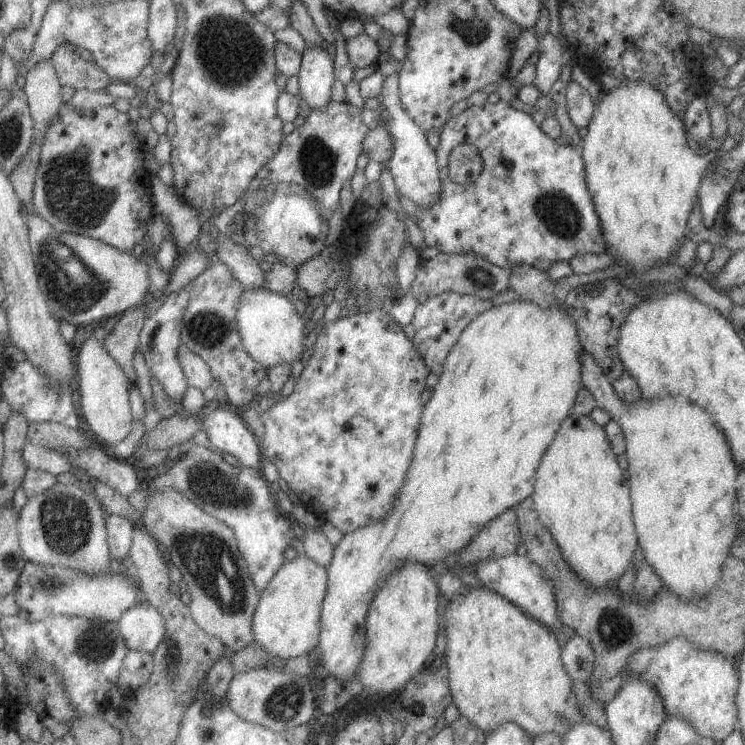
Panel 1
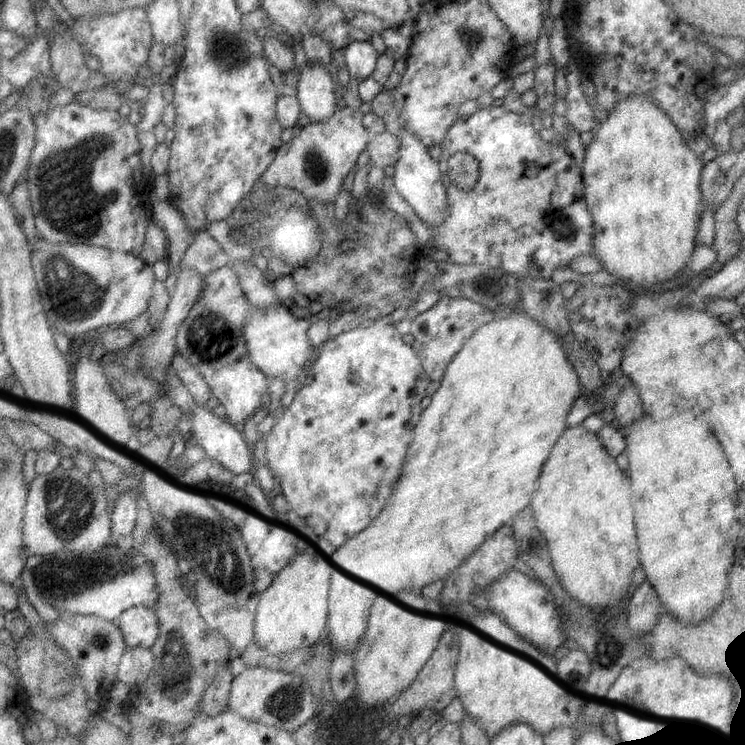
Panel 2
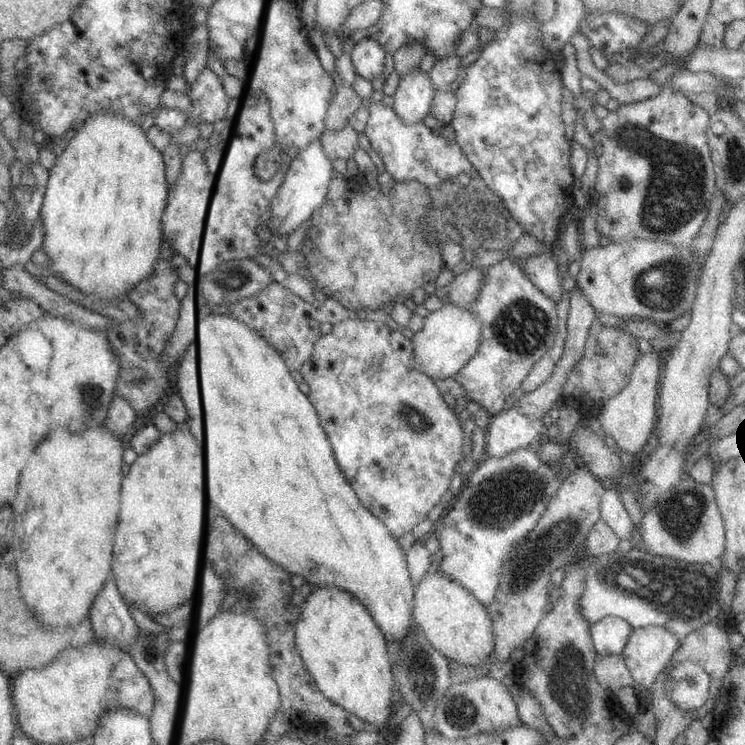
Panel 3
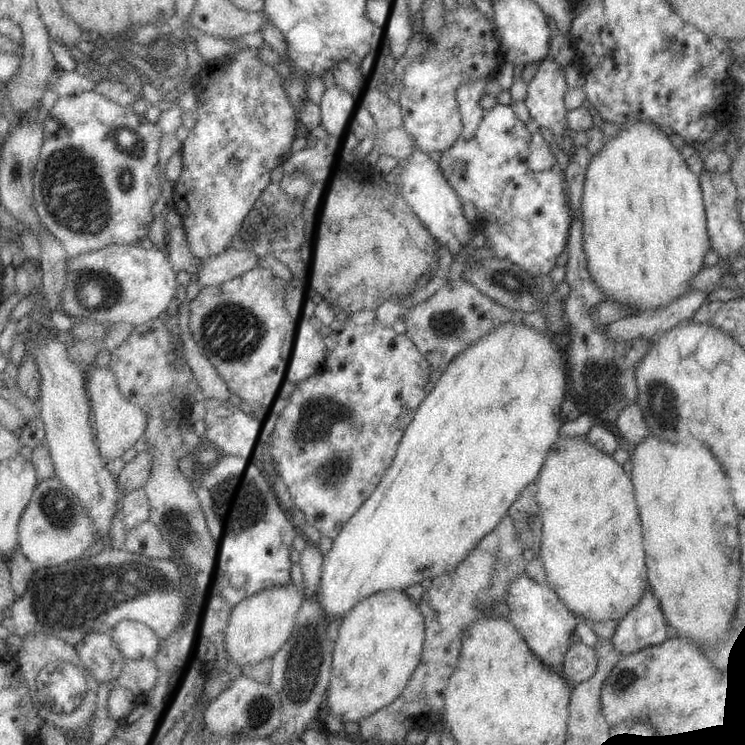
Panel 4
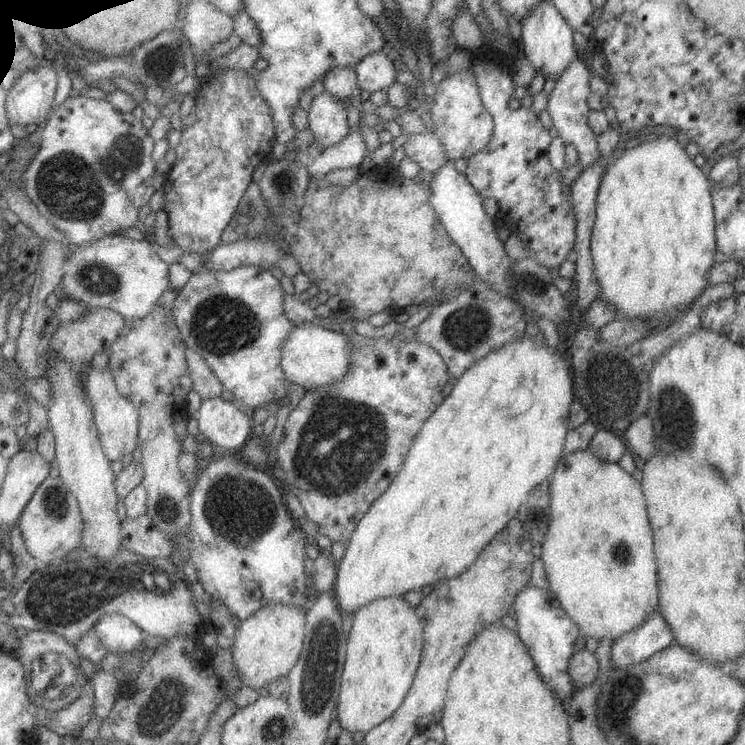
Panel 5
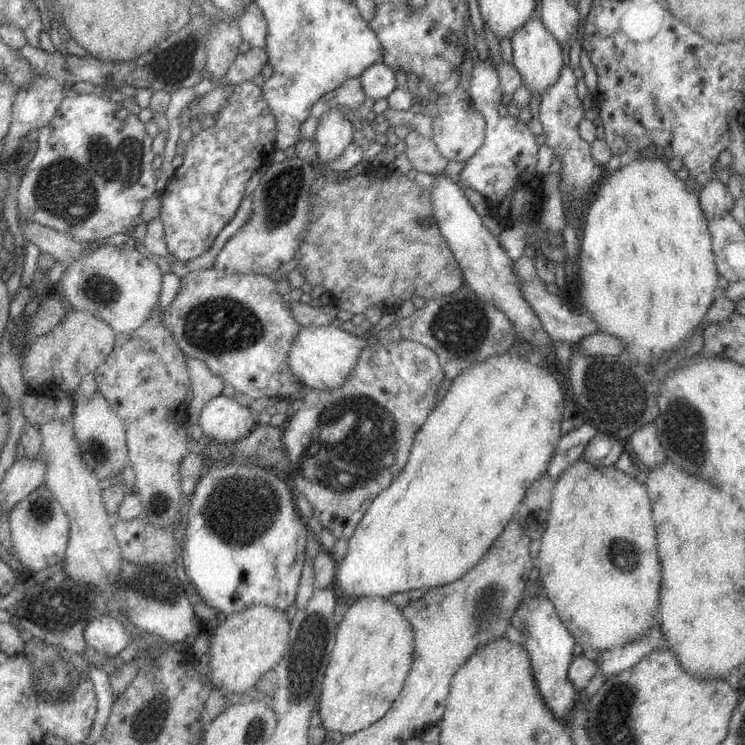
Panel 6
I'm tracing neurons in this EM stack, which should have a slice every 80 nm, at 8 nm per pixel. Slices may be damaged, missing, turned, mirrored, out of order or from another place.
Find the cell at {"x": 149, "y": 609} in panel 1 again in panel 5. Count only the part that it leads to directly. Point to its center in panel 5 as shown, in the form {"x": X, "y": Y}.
{"x": 118, "y": 634}

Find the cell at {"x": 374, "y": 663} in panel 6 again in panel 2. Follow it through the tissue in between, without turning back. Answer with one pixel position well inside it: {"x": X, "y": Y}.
{"x": 407, "y": 621}

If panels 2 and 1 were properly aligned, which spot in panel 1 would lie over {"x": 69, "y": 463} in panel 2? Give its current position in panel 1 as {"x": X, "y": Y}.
{"x": 63, "y": 478}

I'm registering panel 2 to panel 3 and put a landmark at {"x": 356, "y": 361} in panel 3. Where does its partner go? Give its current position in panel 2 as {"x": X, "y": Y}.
{"x": 377, "y": 372}

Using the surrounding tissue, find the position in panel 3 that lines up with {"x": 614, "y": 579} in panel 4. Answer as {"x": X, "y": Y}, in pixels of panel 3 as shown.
{"x": 140, "y": 582}

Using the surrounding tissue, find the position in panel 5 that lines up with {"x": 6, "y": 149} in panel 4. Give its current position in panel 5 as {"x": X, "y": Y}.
{"x": 6, "y": 152}

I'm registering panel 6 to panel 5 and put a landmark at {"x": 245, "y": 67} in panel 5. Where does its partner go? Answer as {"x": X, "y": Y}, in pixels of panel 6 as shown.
{"x": 257, "y": 73}

